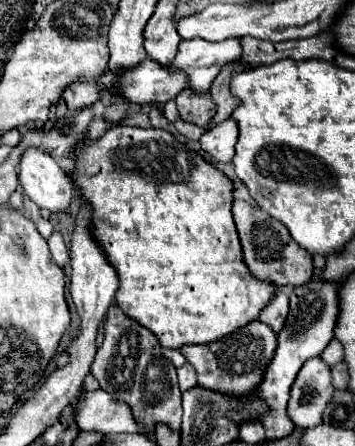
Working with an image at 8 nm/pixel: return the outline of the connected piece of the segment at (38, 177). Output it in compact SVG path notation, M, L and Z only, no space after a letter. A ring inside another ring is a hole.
M30 147L18 163L18 181L24 193L42 209L66 211L72 201L72 183L44 149Z

